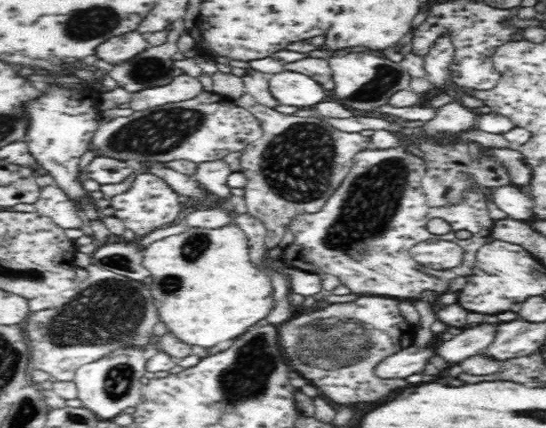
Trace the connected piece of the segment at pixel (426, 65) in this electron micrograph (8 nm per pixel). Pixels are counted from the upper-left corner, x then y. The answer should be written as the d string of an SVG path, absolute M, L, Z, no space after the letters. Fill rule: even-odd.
M440 34L431 44L428 53L423 57L423 68L426 78L437 91L441 91L451 79L450 65L454 59L455 49L448 34Z

